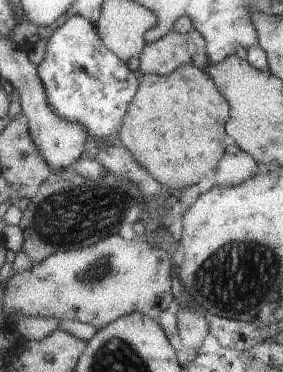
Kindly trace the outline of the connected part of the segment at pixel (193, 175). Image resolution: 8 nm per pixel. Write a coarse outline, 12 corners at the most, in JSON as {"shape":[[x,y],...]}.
{"shape":[[192,64],[140,75],[118,141],[165,188],[215,175],[231,105]]}

